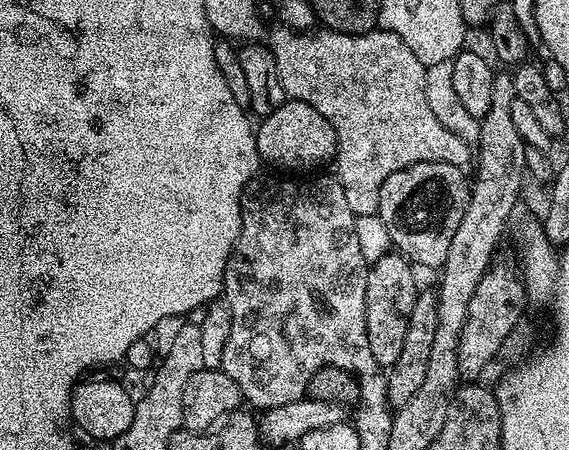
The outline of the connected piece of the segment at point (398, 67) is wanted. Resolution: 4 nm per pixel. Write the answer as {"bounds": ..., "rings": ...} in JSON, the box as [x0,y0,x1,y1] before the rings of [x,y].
{"bounds":[266,27,473,217],"rings":[[[327,27],[321,28],[321,33],[279,28],[269,31],[266,44],[280,66],[284,96],[308,103],[333,125],[337,133],[334,176],[342,183],[346,203],[350,203],[350,211],[357,217],[378,214],[378,195],[382,195],[382,183],[386,183],[394,171],[402,171],[423,161],[441,161],[464,167],[467,161],[473,160],[473,146],[454,131],[442,127],[434,111],[430,111],[430,102],[426,100],[427,68],[418,55],[402,43],[397,33],[389,33],[383,27],[377,27],[370,33],[335,33]]]}

